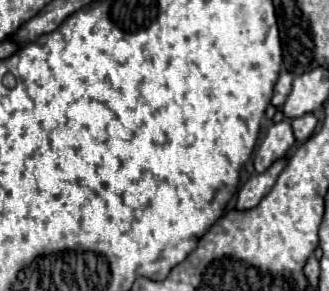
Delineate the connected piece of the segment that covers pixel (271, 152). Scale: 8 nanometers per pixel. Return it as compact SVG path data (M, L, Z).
M284 119L280 123L274 123L254 153L256 171L264 173L272 163L286 157L294 143L296 143L296 139L294 139L290 121Z

